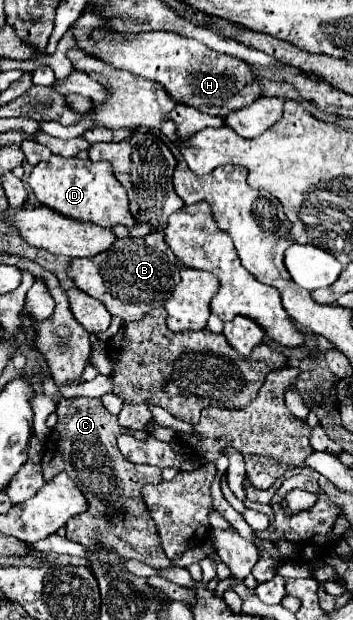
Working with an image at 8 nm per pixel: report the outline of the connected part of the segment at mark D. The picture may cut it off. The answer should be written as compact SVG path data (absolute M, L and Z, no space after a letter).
M51 156L49 162L41 162L31 170L27 186L33 190L35 198L43 206L59 212L61 216L67 216L79 222L91 222L103 228L113 228L117 224L125 228L137 226L135 218L129 212L127 192L119 182L115 182L111 164L107 162L95 164L89 158L79 160L79 158Z

